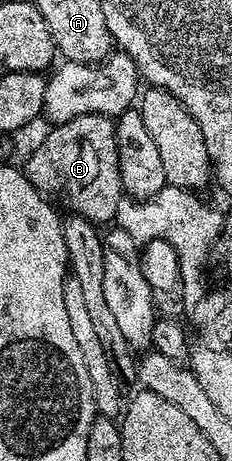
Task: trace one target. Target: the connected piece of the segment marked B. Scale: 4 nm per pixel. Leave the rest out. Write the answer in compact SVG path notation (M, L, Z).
M99 113L80 115L62 125L54 125L51 133L31 151L24 164L27 179L43 195L63 193L70 201L78 197L76 213L84 219L95 223L113 222L124 200L114 127L115 122L111 118Z

